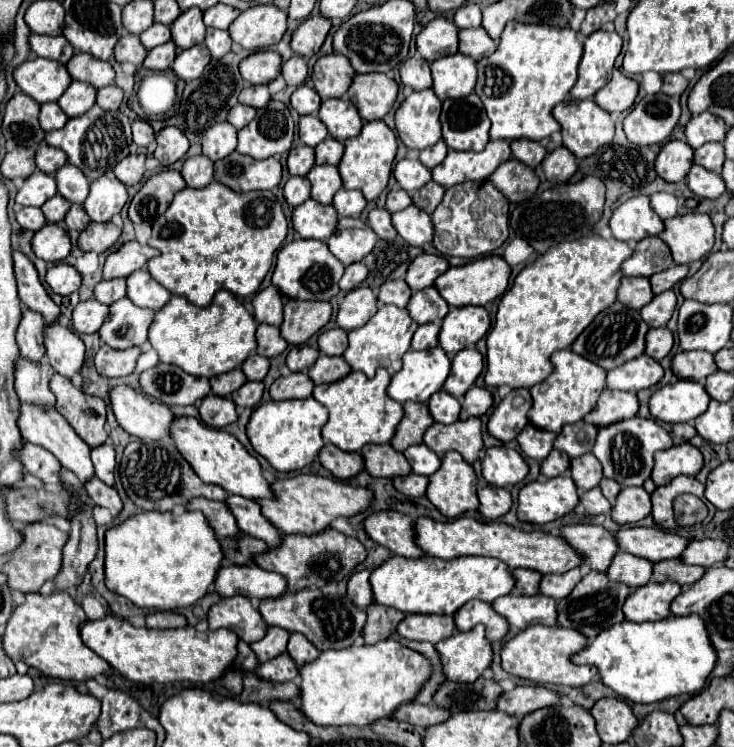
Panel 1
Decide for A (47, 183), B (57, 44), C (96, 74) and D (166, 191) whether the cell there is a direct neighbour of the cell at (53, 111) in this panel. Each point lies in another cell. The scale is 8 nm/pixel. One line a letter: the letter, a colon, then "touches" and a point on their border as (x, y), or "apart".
A: apart
B: apart
C: apart
D: apart

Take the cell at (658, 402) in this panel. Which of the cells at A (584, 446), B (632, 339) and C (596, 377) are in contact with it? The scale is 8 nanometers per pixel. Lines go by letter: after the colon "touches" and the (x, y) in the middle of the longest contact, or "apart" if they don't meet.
A: apart
B: apart
C: apart

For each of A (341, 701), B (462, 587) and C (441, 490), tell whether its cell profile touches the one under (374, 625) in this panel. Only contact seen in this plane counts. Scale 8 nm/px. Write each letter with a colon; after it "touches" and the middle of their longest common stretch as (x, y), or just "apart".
A: touches (376, 643)
B: touches (380, 604)
C: apart

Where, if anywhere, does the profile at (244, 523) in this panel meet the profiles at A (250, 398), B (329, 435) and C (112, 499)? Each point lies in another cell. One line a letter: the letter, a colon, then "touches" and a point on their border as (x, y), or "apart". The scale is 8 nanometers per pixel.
A: apart
B: apart
C: apart

